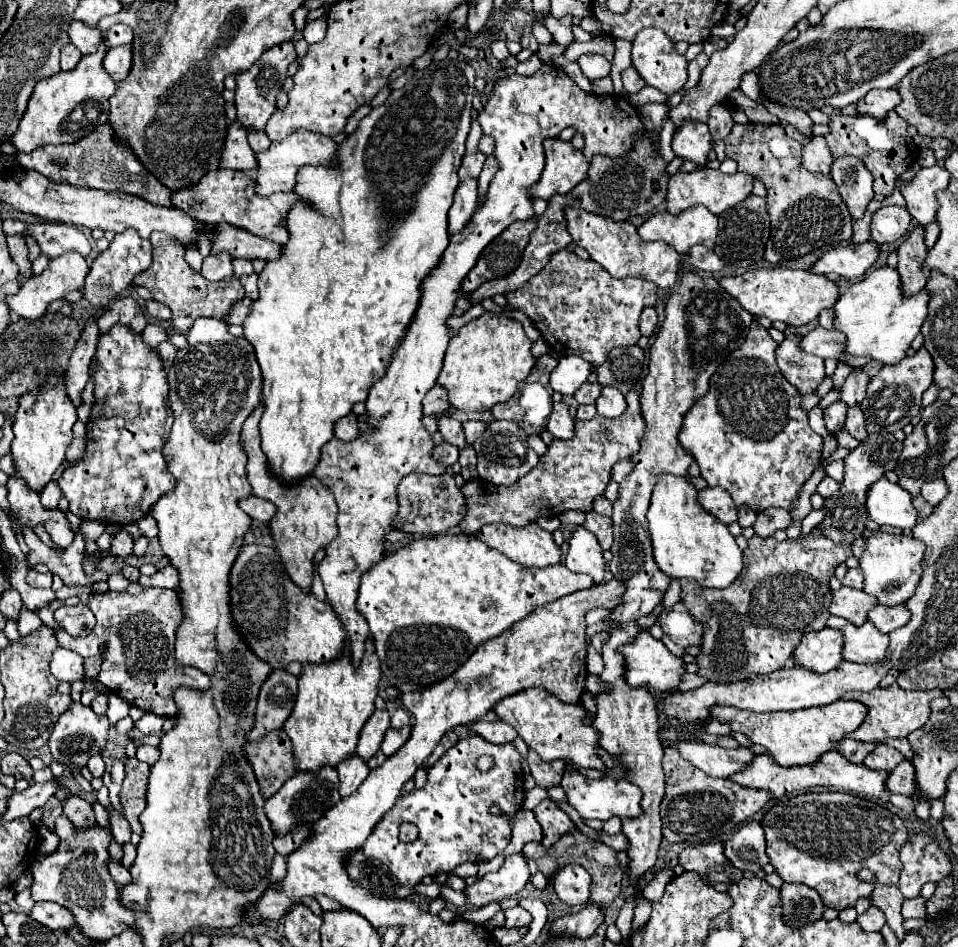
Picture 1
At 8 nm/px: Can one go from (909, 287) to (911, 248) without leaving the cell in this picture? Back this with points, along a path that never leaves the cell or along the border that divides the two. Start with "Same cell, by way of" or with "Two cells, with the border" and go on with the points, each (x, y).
Same cell, by way of (902, 258)

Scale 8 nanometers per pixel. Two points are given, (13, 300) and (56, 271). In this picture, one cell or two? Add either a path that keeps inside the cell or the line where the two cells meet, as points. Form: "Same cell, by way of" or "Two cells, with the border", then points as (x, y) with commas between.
Same cell, by way of (32, 296)

